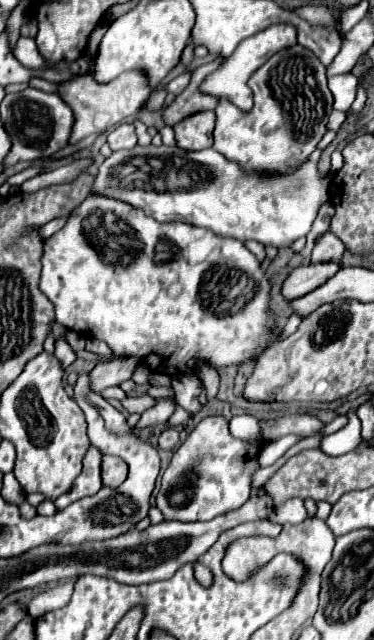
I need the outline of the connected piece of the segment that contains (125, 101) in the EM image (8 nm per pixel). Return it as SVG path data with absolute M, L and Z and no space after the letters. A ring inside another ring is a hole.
M125 72L121 76L117 76L115 80L111 80L109 84L97 84L89 74L77 74L73 78L69 78L69 82L61 82L59 86L59 96L65 104L71 106L73 116L75 116L75 124L71 130L71 138L69 144L77 144L83 138L87 138L89 134L95 132L105 132L105 130L113 130L117 124L121 124L123 120L131 118L137 114L139 106L149 98L151 88L147 86L147 78L141 72Z

